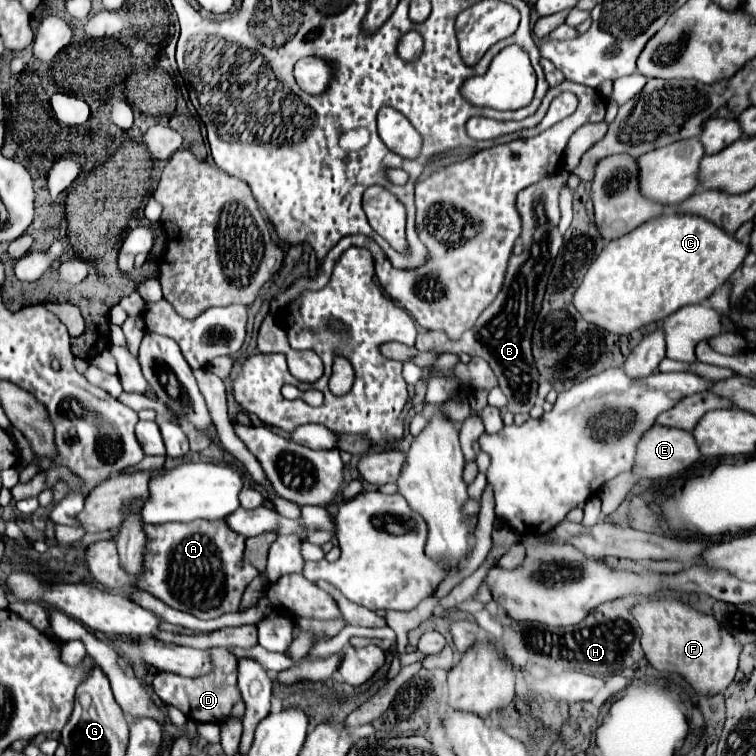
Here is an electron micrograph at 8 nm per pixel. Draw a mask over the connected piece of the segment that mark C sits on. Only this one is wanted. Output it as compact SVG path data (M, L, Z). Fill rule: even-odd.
M665 213L613 239L589 265L573 305L583 319L609 333L627 335L677 309L711 297L743 263L749 247L697 215Z

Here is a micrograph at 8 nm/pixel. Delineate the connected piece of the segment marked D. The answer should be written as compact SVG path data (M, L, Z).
M211 647L207 651L215 661L215 673L201 679L187 679L179 677L177 673L161 671L153 679L153 689L161 701L175 705L185 715L189 711L189 717L195 719L197 723L223 723L229 717L233 705L241 701L241 693L237 687L237 657L227 647Z

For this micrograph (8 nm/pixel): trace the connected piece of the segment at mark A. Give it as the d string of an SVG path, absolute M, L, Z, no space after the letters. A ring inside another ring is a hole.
M225 519L145 525L145 533L145 575L139 587L159 597L165 605L187 611L197 619L215 619L223 613L237 611L245 587L259 575L253 565L241 563L245 537L227 529Z

